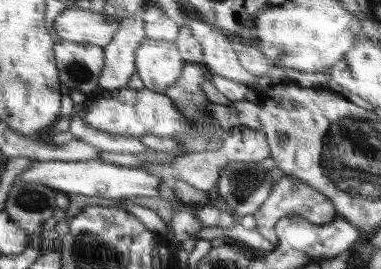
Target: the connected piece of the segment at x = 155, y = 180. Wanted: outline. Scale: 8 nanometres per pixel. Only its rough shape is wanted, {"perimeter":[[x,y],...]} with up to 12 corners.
{"perimeter":[[99,158],[36,161],[16,179],[108,199],[159,195],[165,181]]}

